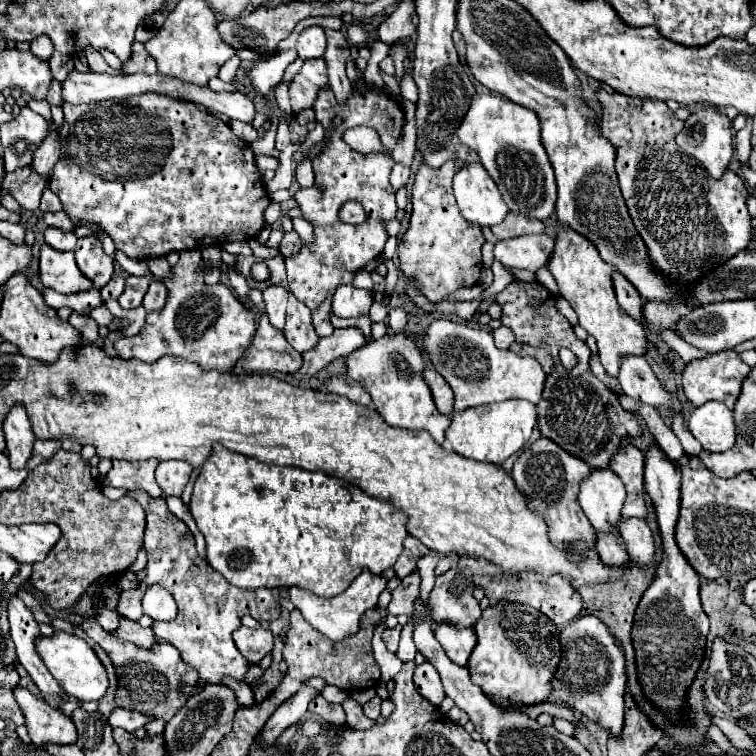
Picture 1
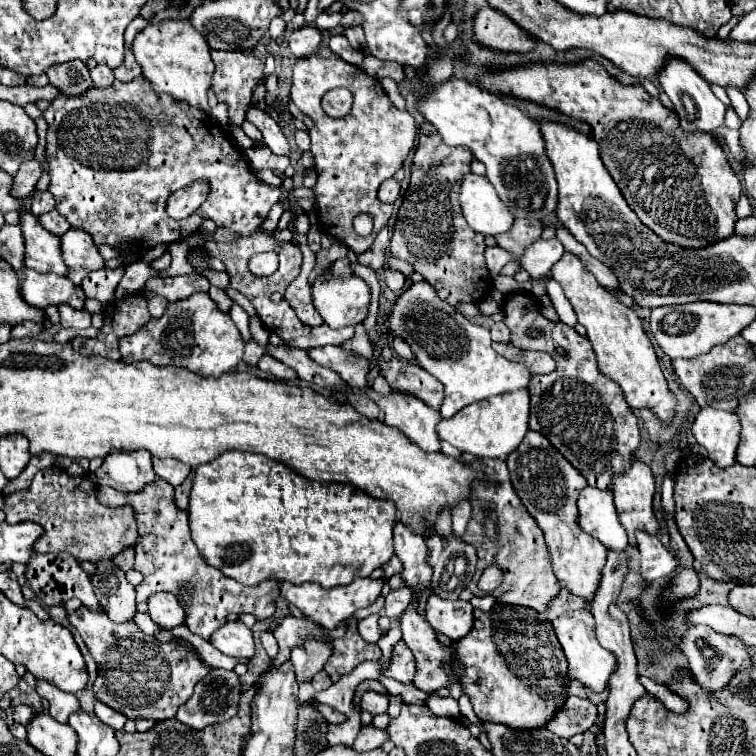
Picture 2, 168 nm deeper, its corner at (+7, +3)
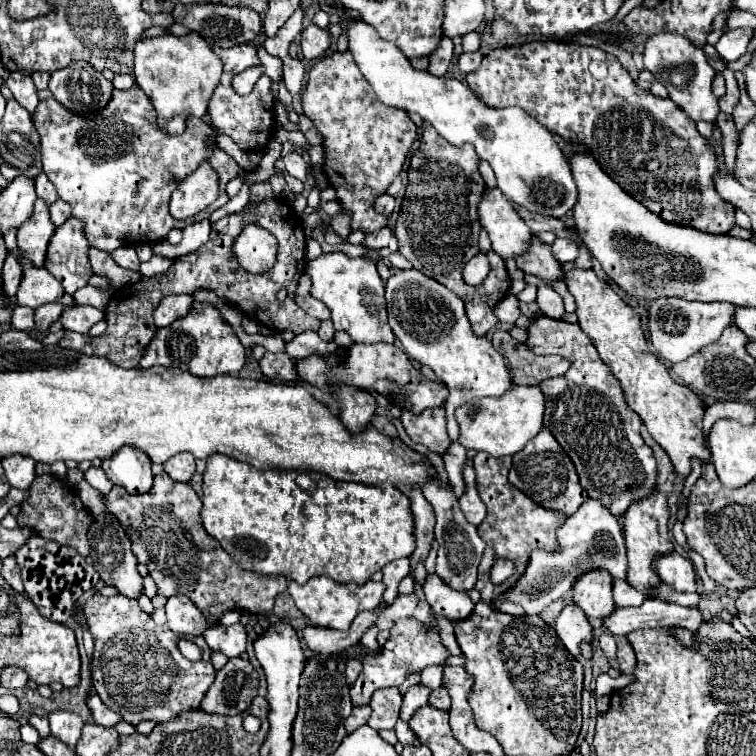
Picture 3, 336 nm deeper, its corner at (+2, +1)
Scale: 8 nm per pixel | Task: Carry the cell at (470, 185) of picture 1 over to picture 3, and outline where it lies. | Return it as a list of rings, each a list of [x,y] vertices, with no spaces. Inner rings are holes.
[[[486,188],[478,204],[478,218],[496,254],[502,258],[516,258],[526,252],[532,232],[498,188]]]

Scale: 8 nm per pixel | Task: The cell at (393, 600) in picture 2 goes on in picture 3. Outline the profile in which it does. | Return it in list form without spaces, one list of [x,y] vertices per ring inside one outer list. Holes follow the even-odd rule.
[[[414,592],[412,594],[400,594],[394,600],[394,604],[390,604],[390,610],[392,610],[394,618],[408,618],[408,616],[412,616],[416,604],[418,604],[418,598]]]

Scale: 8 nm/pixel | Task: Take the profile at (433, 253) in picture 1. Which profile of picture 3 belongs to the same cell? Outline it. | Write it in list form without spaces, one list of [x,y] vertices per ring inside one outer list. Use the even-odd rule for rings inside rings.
[[[424,124],[420,148],[410,160],[408,188],[394,232],[400,244],[400,254],[410,260],[418,272],[432,276],[462,298],[474,334],[486,336],[486,332],[498,324],[494,306],[506,296],[510,278],[504,260],[498,258],[498,254],[488,252],[490,274],[486,280],[480,286],[468,286],[462,280],[464,264],[480,252],[476,206],[484,190],[484,180],[478,172],[478,160],[474,146],[450,146],[430,124]]]

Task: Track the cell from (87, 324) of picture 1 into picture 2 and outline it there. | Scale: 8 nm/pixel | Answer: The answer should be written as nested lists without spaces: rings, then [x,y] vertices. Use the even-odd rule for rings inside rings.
[[[59,304],[59,314],[61,314],[63,328],[83,330],[91,326],[91,314],[87,310],[75,310],[75,308],[69,308],[69,304]]]

